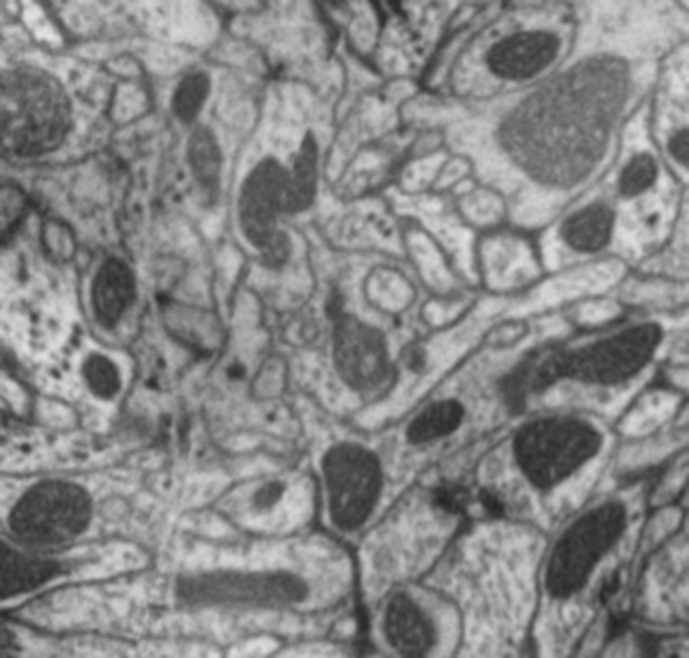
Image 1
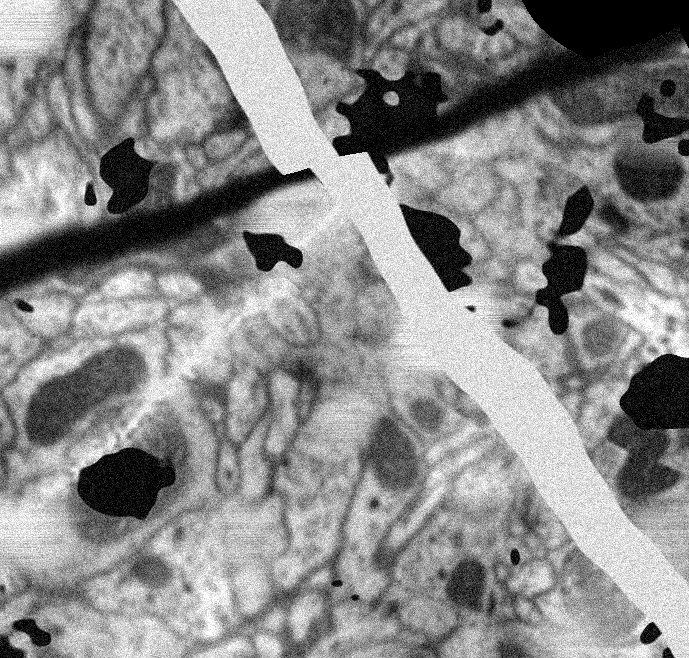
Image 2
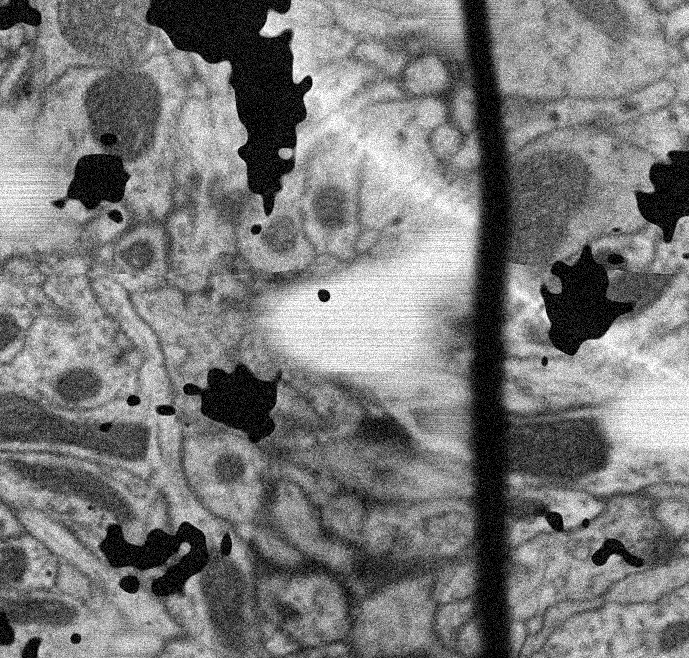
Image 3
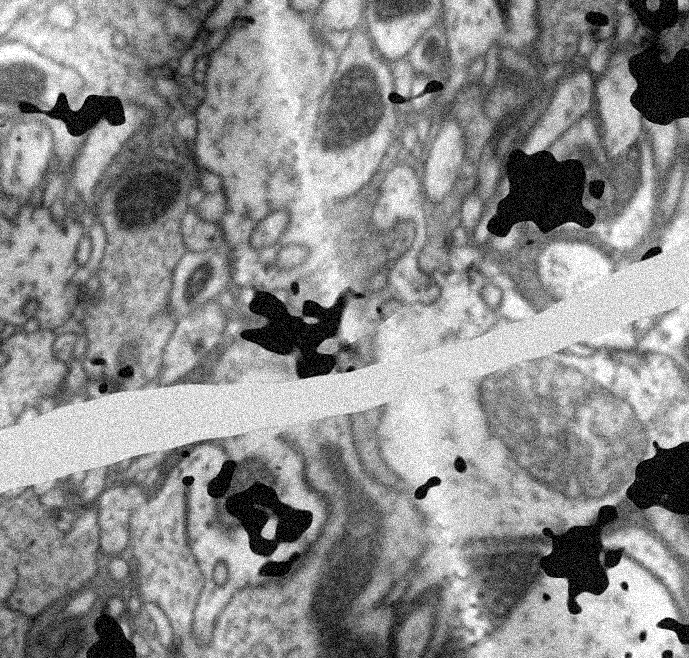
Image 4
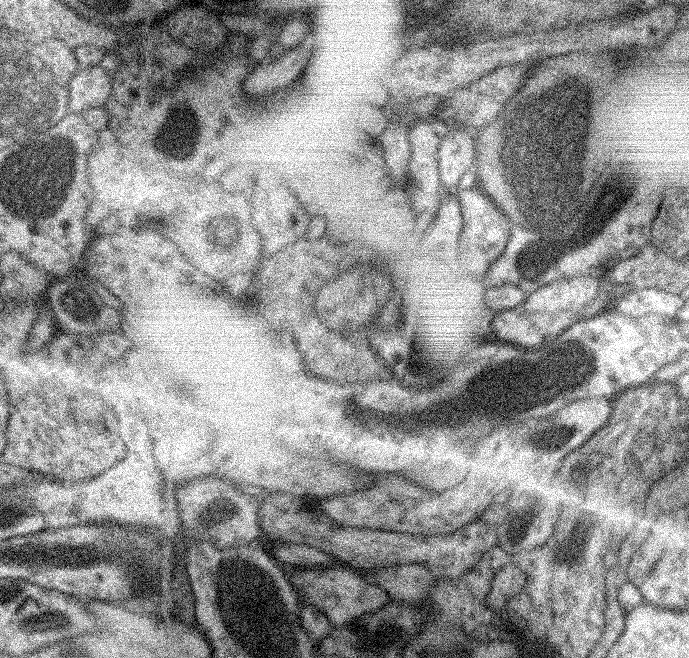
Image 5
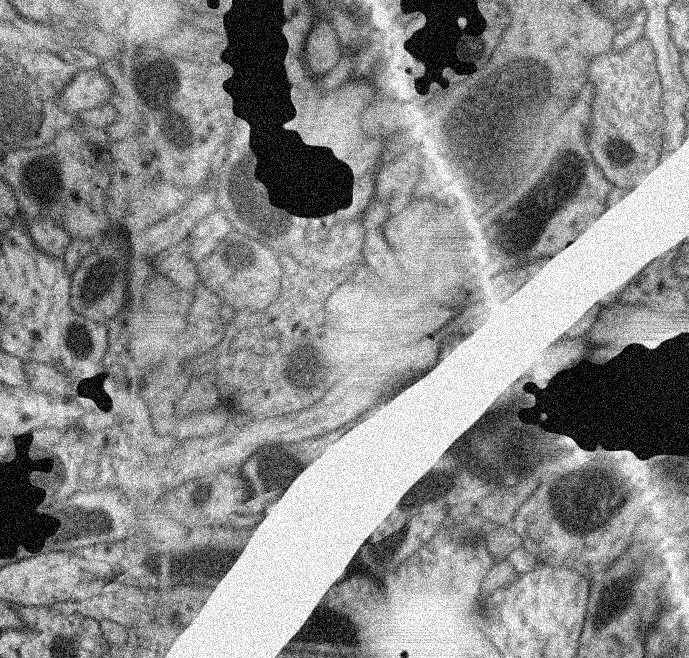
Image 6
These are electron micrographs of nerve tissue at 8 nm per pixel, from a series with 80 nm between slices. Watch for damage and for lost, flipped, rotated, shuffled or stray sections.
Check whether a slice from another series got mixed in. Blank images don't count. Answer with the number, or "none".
4

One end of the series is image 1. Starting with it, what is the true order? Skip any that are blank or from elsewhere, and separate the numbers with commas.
1, 6, 2, 3, 5

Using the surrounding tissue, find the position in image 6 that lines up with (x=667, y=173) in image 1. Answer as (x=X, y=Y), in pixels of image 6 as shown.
(x=596, y=175)

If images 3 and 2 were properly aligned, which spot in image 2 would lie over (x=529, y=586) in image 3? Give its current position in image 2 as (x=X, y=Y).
(x=87, y=161)

